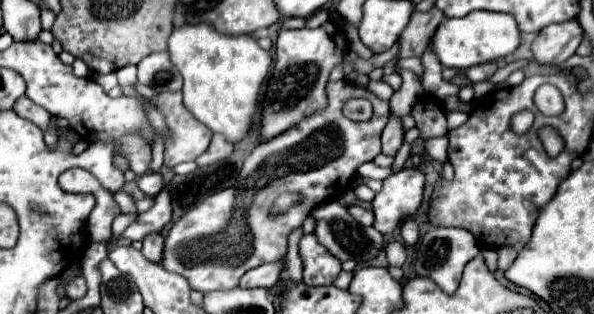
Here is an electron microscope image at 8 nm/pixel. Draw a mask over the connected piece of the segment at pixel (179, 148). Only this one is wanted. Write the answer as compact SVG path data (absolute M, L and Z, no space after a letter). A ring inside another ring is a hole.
M181 92L159 94L151 100L167 118L167 126L171 130L165 142L165 166L173 168L175 164L195 160L203 154L211 142L211 130L193 118L193 114L185 108L181 100Z

